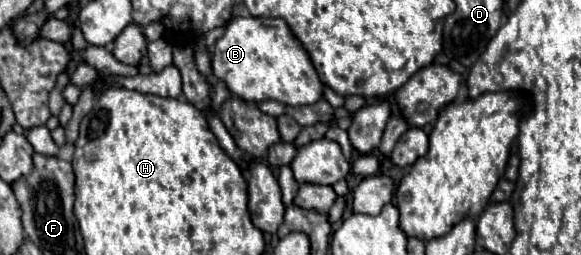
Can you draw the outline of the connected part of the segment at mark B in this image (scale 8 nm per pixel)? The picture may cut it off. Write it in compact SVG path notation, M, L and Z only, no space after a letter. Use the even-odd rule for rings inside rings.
M235 17L227 23L225 35L215 43L213 75L221 79L229 91L245 101L263 103L279 101L289 107L313 105L323 97L323 83L303 49L301 41L291 33L283 19L267 17Z

